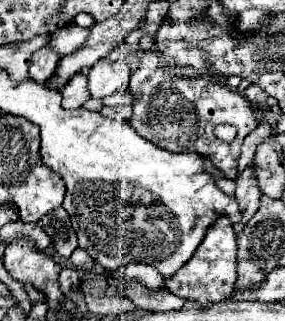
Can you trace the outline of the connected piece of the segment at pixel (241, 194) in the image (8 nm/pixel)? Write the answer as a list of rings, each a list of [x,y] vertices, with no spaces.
[[[248,164],[248,168],[236,180],[236,200],[242,208],[242,212],[256,214],[256,210],[260,206],[260,196],[262,196],[262,190],[256,182],[254,164]]]

